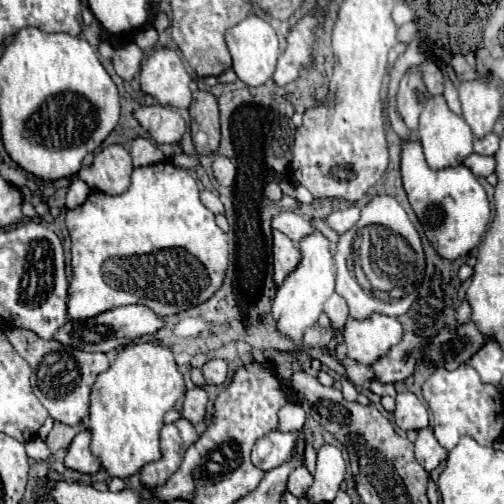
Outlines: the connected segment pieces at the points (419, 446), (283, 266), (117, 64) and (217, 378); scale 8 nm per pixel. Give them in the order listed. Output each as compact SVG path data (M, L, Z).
M430 428L418 430L418 440L414 442L414 446L416 446L416 460L426 472L432 472L434 468L442 466L444 460L448 458L448 450L438 444Z
M274 230L274 282L282 284L288 272L296 268L300 262L300 252L292 240L288 240L282 232Z
M126 44L126 46L118 48L114 52L114 58L112 58L112 64L114 64L116 74L122 80L130 82L138 74L138 70L140 70L142 56L144 56L144 52L138 50L138 46L134 46L134 44Z
M218 358L208 360L202 366L202 374L204 374L206 384L224 384L228 378L228 362L218 360Z

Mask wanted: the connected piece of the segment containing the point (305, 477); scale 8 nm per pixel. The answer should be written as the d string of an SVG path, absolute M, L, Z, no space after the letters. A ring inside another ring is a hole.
M300 466L300 468L292 470L292 474L288 476L288 490L290 490L296 498L304 496L304 492L306 492L306 488L308 488L310 484L312 484L312 476L310 476L310 472L308 472L306 466Z

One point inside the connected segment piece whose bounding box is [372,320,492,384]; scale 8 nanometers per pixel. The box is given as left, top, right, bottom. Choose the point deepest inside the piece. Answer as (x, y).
(461, 343)

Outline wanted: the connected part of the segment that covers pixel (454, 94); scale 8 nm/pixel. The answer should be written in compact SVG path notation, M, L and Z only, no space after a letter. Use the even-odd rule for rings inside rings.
M448 82L448 84L446 84L444 98L446 98L446 102L448 102L448 106L450 106L450 110L452 110L452 112L456 112L456 114L460 114L460 112L462 112L462 108L460 108L460 100L458 100L458 90L454 88L454 84L452 84L452 82Z

